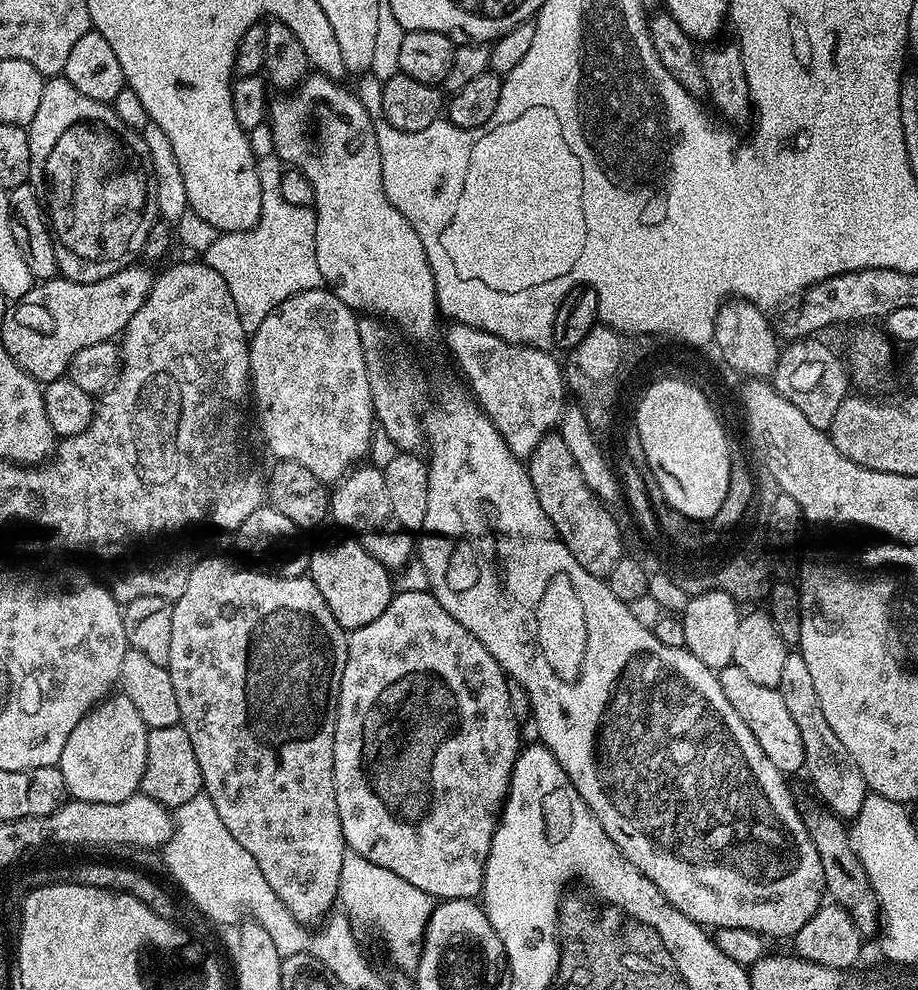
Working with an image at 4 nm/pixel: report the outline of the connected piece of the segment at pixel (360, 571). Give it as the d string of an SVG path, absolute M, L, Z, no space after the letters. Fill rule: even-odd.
M344 534L341 540L328 540L311 549L307 575L318 586L318 594L326 598L330 614L345 630L361 628L366 622L374 622L386 606L390 606L394 595L394 580L389 571L361 546L359 539Z

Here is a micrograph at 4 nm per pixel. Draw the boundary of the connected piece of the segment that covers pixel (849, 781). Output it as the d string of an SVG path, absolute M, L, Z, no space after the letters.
M789 651L779 689L782 702L786 702L794 723L798 725L798 735L802 737L804 751L804 768L812 779L817 794L835 815L848 822L855 820L858 810L862 810L862 804L870 794L868 783L866 778L862 778L862 770L858 770L858 762L854 762L850 750L842 746L842 741L835 736L830 722L826 722L826 714L822 714L822 706L818 704L818 693L814 690L810 669L806 667L806 658L802 658L799 651Z

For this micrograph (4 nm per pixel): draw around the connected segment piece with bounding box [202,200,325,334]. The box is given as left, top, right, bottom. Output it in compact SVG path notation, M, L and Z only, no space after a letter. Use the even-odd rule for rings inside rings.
M280 200L280 201L279 201L279 203L277 203L277 205L278 205L278 206L277 206L277 208L272 208L272 204L271 204L271 203L268 203L268 202L265 202L265 203L264 203L264 205L263 205L263 206L262 206L262 210L261 210L261 211L260 211L260 222L259 222L259 223L258 223L258 224L255 224L255 226L254 226L254 227L253 227L253 228L251 228L251 229L250 229L250 231L249 231L249 232L221 232L221 233L219 233L219 235L217 235L217 237L216 237L216 241L215 241L215 242L214 242L214 243L213 243L213 244L211 244L211 245L210 245L210 246L209 246L209 248L207 248L207 250L205 250L205 252L204 252L204 253L202 253L202 260L203 260L203 263L205 263L205 264L208 264L208 265L210 265L210 267L212 267L212 268L213 268L213 269L214 269L214 270L218 270L218 274L222 274L222 278L226 278L226 286L230 286L230 294L231 294L231 295L232 295L232 297L233 297L233 298L234 298L234 306L238 306L238 318L242 318L242 330L243 330L243 331L244 331L244 332L246 332L246 333L249 333L249 334L251 334L251 333L253 333L253 332L256 332L256 331L257 331L257 330L258 330L258 326L262 326L262 322L266 322L266 314L270 314L270 313L271 313L271 312L273 312L273 310L274 310L274 309L276 309L276 307L278 307L278 305L279 305L279 304L281 304L281 303L282 303L282 302L286 302L286 298L290 298L290 297L291 297L291 296L293 296L293 295L294 295L294 294L298 294L298 293L299 293L299 292L305 292L305 291L306 291L306 290L314 290L314 289L315 289L315 288L322 288L322 287L325 287L325 282L324 282L324 279L323 279L323 278L322 278L322 270L318 270L318 258L317 258L317 257L316 257L316 256L315 256L315 255L314 255L314 254L312 254L312 253L315 253L315 250L316 250L316 214L315 214L315 211L313 211L313 209L312 209L312 208L311 208L311 207L309 207L309 206L294 206L294 202L286 202L286 201L285 201L285 200ZM292 252L308 252L308 254L312 254L312 255L309 255L309 256L308 256L308 260L303 260L303 258L302 258L302 257L300 257L300 256L292 256Z

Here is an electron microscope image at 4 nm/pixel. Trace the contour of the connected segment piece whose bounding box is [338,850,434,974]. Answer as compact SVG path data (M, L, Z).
M351 850L345 851L342 858L338 890L343 911L357 925L373 924L380 931L380 940L393 966L401 968L404 974L415 973L420 961L420 948L424 944L424 931L434 907L433 897L406 882L406 878L394 874L394 870L374 866L374 862L366 862L366 858Z

